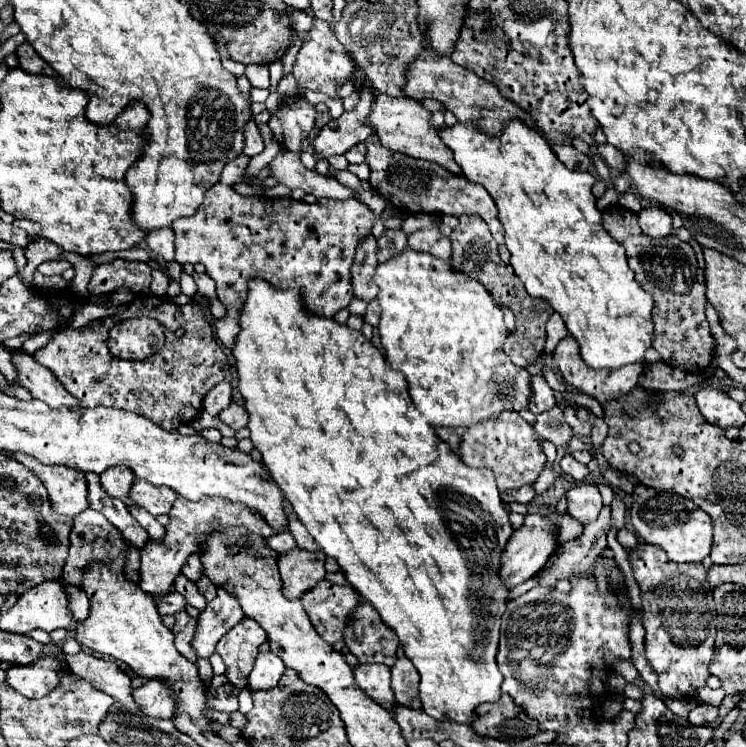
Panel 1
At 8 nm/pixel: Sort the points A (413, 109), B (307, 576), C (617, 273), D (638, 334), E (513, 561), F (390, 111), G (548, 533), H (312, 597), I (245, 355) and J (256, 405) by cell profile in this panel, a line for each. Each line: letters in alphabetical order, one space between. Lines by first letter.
A F
B
C D
E G
H
I J

